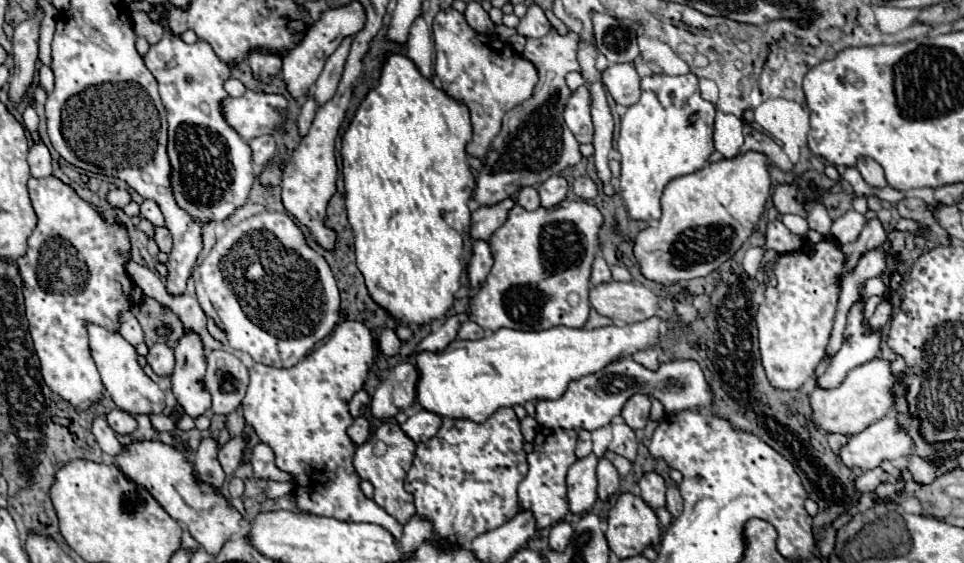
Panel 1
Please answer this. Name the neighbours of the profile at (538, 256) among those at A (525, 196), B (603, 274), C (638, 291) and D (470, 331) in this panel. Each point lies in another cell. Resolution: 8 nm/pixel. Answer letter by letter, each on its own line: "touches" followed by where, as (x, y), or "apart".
A: touches (525, 208)
B: touches (590, 269)
C: touches (588, 297)
D: touches (479, 325)

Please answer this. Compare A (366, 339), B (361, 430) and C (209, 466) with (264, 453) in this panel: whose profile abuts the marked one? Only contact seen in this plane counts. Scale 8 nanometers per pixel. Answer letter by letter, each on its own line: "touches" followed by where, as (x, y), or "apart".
A: touches (275, 463)
B: apart
C: apart

